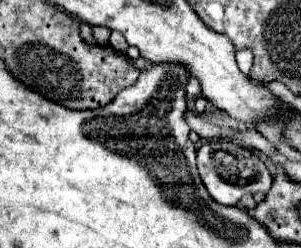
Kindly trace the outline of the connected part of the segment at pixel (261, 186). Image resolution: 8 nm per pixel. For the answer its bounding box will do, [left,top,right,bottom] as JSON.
[198,142,272,206]

